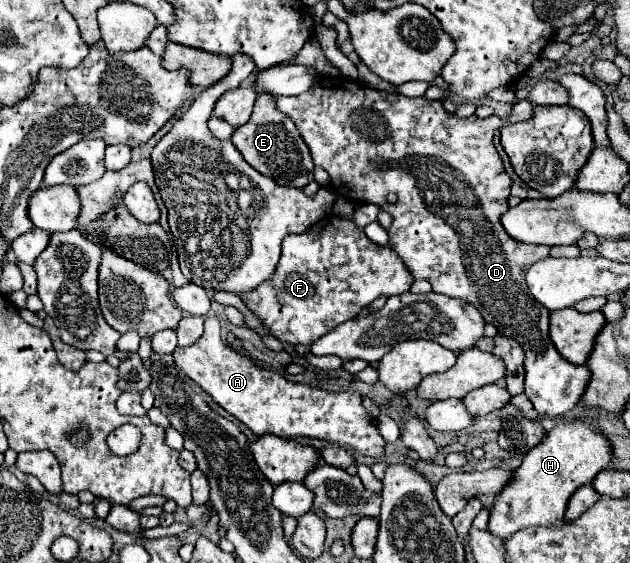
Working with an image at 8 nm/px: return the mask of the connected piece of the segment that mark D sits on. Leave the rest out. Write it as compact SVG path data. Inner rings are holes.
M320 81L316 83L308 93L302 93L298 97L278 97L278 109L282 113L286 113L298 127L302 139L306 141L306 145L310 147L310 153L312 153L312 159L314 159L314 165L316 167L322 167L328 171L328 175L332 177L332 187L334 189L340 189L338 195L340 197L346 197L350 201L362 201L362 203L376 203L380 205L384 211L388 211L392 217L394 217L394 231L390 231L390 241L392 241L392 249L402 257L402 261L406 263L406 267L410 269L412 277L414 279L426 279L430 285L432 285L432 291L434 293L440 293L440 295L448 295L448 297L458 297L462 301L468 301L470 305L474 305L486 323L492 323L498 333L504 333L506 337L512 337L520 343L520 347L524 349L526 353L526 385L524 385L524 393L528 395L528 399L532 401L534 409L542 415L564 415L566 411L570 411L576 403L580 403L582 395L586 393L588 389L588 381L592 377L590 369L588 367L580 367L580 365L574 365L570 361L566 361L558 351L556 347L552 345L552 339L550 339L550 311L536 305L534 297L528 293L528 287L524 283L524 273L526 269L536 263L538 259L544 259L548 257L548 247L544 249L542 245L526 245L526 243L518 243L514 241L502 227L500 223L500 217L502 213L508 211L508 197L510 197L510 185L512 185L512 179L508 177L506 169L504 169L504 163L494 147L494 131L502 127L502 119L498 115L490 115L486 119L480 119L476 115L472 117L466 117L466 119L460 119L456 117L454 113L446 113L444 107L442 107L442 101L428 101L424 97L404 97L404 95L398 95L398 93L384 93L384 91L376 91L376 89L370 89L368 87L368 95L366 95L366 85L364 83L348 83L348 81ZM388 195L396 195L396 203L388 203L386 197Z

